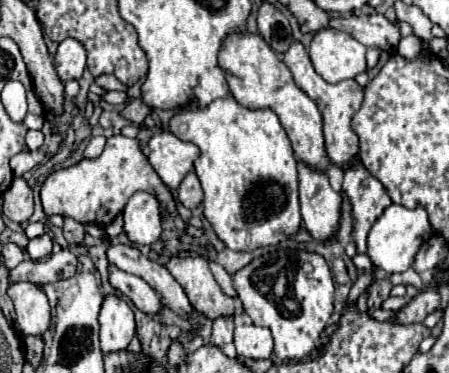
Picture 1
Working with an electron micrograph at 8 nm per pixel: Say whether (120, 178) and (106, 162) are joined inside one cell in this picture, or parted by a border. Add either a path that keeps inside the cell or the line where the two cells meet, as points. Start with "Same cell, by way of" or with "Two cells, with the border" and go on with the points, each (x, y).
Same cell, by way of (116, 172)

